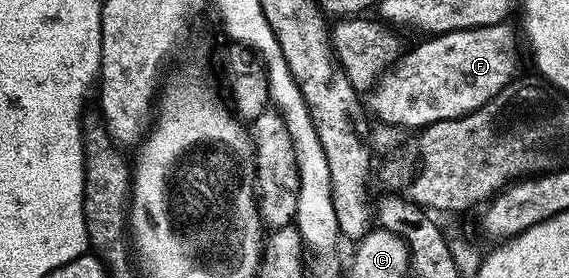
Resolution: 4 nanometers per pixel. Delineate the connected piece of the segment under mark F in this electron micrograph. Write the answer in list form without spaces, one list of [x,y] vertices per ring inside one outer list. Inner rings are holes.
[[[507,21],[499,22],[493,26],[479,26],[478,28],[470,28],[469,30],[455,30],[454,32],[446,32],[445,34],[438,34],[435,36],[425,37],[424,42],[420,42],[412,51],[401,53],[400,57],[380,75],[375,86],[372,87],[370,93],[366,98],[366,106],[370,111],[371,117],[376,118],[380,122],[385,122],[388,126],[412,126],[411,128],[423,128],[441,122],[442,120],[450,120],[451,118],[464,118],[470,112],[474,112],[478,108],[482,108],[487,104],[494,95],[503,90],[509,82],[517,77],[516,74],[516,38],[518,42],[518,34],[508,27]]]

